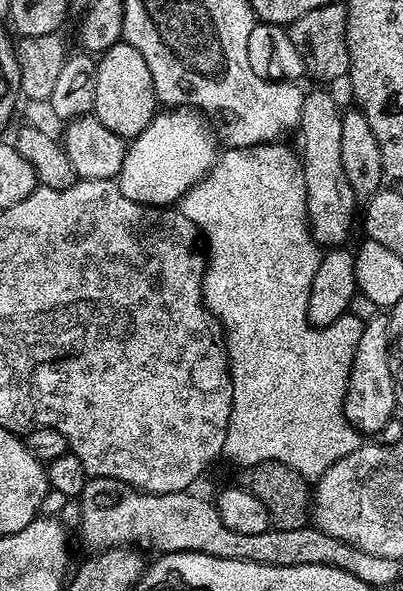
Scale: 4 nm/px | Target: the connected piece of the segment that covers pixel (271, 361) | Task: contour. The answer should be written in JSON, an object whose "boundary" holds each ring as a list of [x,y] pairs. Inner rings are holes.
{"boundary":[[[284,143],[251,145],[245,149],[225,148],[219,154],[208,176],[194,187],[190,187],[190,191],[186,191],[186,195],[180,198],[178,209],[179,212],[186,215],[186,219],[194,222],[206,242],[206,268],[202,283],[204,305],[208,308],[209,313],[220,322],[224,348],[228,351],[228,370],[232,376],[232,410],[230,411],[230,423],[226,427],[223,456],[229,457],[234,464],[240,465],[239,467],[261,465],[264,461],[277,461],[298,471],[298,475],[309,479],[318,479],[326,471],[330,471],[330,467],[334,467],[334,463],[338,463],[338,459],[350,455],[362,444],[361,434],[357,433],[344,414],[344,400],[354,355],[358,347],[358,339],[362,339],[364,323],[352,316],[345,315],[330,326],[316,328],[307,319],[307,299],[310,298],[310,285],[313,282],[314,273],[318,269],[322,249],[308,230],[306,179],[304,178],[304,166],[297,150],[295,148],[287,149]]]}

